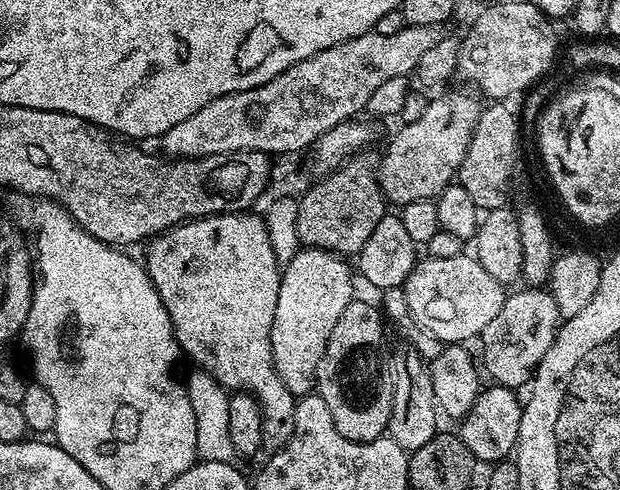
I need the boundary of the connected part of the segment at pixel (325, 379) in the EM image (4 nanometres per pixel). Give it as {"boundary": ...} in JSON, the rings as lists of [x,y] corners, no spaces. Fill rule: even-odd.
{"boundary":[[[361,297],[352,299],[347,309],[343,309],[335,329],[331,329],[331,337],[327,337],[327,349],[323,349],[317,370],[316,394],[327,401],[335,429],[356,443],[370,443],[382,438],[388,432],[391,417],[391,355],[388,350],[385,352],[383,315],[378,308],[377,311]]]}

